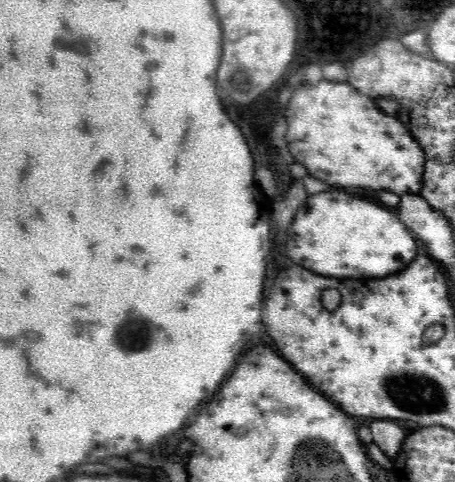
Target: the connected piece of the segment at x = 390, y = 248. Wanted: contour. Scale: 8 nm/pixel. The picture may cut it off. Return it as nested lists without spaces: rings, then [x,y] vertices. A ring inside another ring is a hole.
[[[322,191],[309,195],[298,207],[298,213],[288,229],[286,251],[288,257],[326,277],[344,279],[374,279],[396,273],[424,249],[413,230],[399,218],[398,213],[380,203],[370,203],[362,197],[344,191]]]

